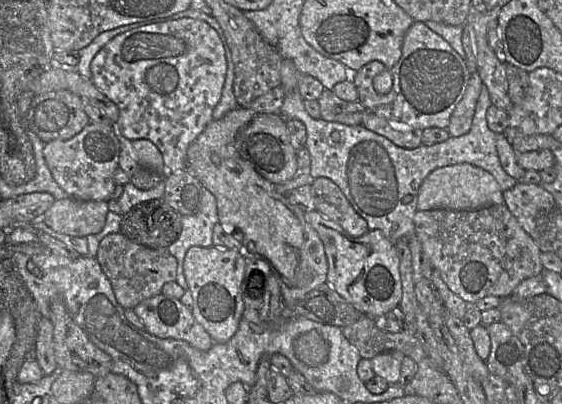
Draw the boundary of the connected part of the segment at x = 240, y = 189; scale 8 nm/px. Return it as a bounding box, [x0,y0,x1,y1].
[186,107,328,317]

